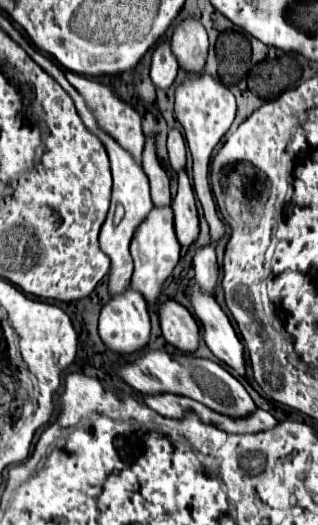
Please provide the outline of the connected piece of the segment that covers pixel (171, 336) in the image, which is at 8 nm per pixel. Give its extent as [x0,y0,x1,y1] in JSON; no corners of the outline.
[159,299,199,353]

